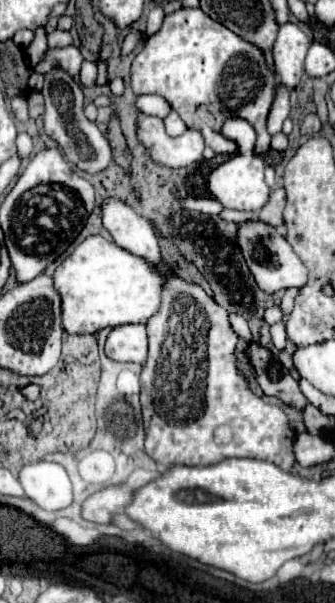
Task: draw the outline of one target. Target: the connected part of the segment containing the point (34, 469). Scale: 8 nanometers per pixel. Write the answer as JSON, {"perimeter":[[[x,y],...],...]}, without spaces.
{"perimeter":[[[37,461],[19,471],[25,495],[45,511],[59,511],[71,505],[73,491],[67,471],[59,463]]]}

